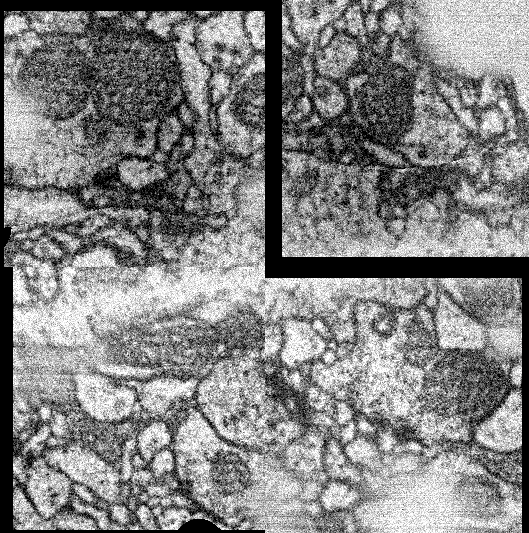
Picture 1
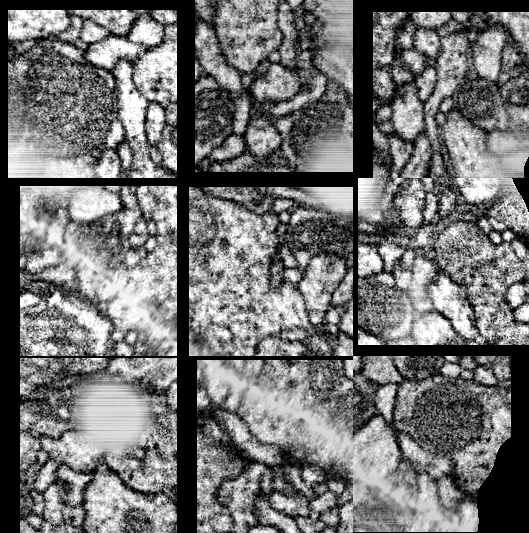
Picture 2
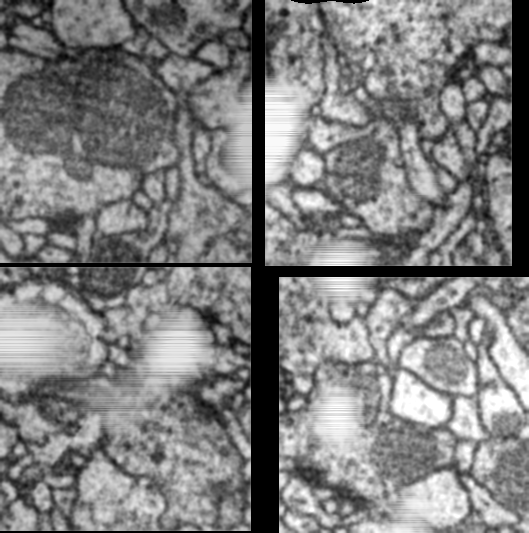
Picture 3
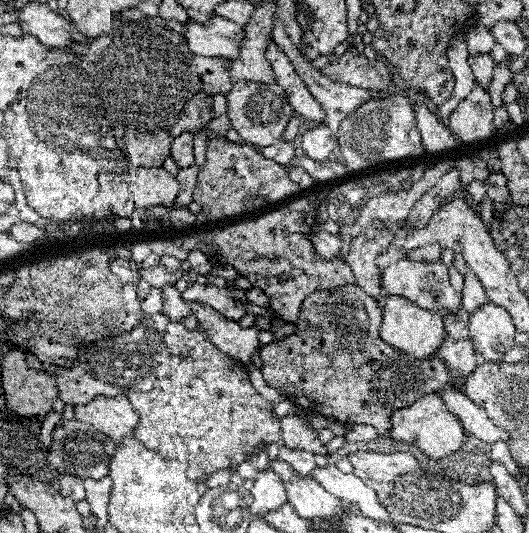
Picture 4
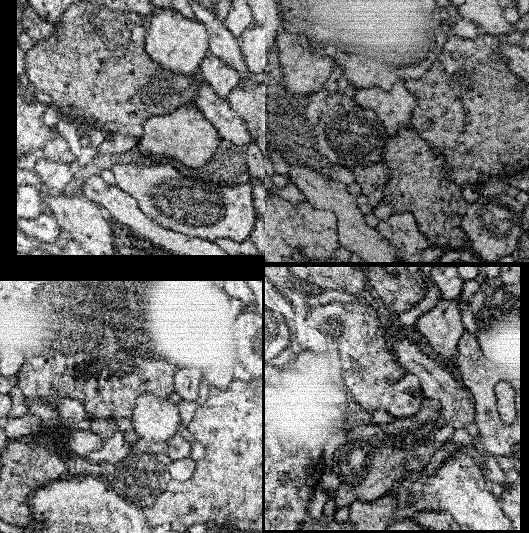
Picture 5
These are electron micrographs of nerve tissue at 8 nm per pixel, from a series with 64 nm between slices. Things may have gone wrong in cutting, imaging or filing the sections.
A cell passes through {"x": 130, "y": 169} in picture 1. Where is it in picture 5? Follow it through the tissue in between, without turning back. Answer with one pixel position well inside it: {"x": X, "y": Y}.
{"x": 156, "y": 420}

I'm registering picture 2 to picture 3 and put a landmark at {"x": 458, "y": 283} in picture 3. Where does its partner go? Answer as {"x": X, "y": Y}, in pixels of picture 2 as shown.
{"x": 381, "y": 224}

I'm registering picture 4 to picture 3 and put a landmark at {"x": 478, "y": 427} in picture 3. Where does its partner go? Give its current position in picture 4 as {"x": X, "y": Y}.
{"x": 468, "y": 349}

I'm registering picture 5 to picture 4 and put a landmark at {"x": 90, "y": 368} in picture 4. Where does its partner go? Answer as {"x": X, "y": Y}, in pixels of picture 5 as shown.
{"x": 362, "y": 54}

